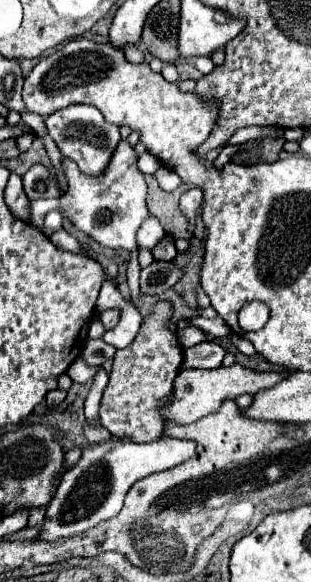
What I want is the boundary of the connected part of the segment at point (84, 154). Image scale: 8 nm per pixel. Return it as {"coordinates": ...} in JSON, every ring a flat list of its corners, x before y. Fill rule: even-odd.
{"coordinates":[[68,105,66,109,52,113,46,119,46,123,48,123,48,135,54,139,56,145,60,145,58,149,64,151,64,157,72,159,86,175,100,175,114,147,120,141,118,127,106,123,102,119,102,113,90,105]]}

